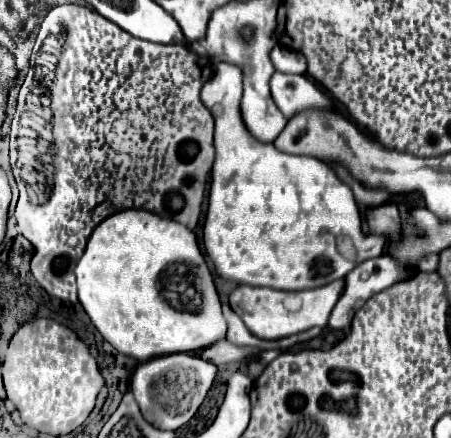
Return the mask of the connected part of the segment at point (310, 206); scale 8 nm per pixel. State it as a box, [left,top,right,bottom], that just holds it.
[201,63,385,291]

